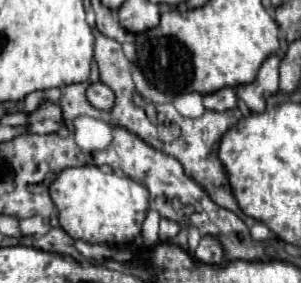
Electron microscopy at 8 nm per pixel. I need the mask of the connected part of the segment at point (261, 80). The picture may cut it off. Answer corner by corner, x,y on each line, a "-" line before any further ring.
272,55
262,63
252,83
236,87
236,95
248,105
252,113
264,111
268,97
278,93
278,67
280,67
280,57

